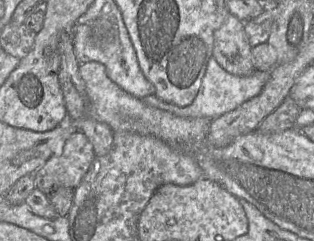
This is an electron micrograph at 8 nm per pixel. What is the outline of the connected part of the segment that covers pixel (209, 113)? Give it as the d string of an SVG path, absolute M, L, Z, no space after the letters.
M212 56L208 63L201 85L194 100L187 106L177 106L165 102L155 94L145 96L141 100L154 108L162 109L172 114L184 118L208 118L214 119L224 113L230 112L239 107L244 102L257 96L265 86L270 76L270 72L256 70L248 76L237 76L223 69Z

